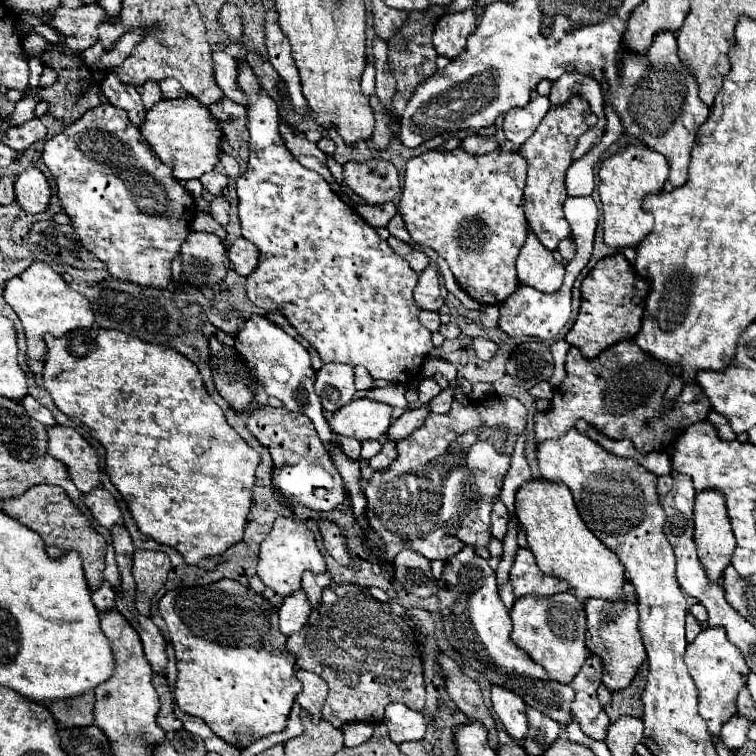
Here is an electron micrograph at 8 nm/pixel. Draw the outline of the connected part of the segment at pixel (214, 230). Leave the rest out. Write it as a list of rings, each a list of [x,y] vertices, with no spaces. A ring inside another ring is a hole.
[[[198,212],[194,216],[194,222],[192,222],[192,230],[194,232],[210,232],[210,234],[216,234],[218,238],[226,238],[226,230],[224,226],[220,226],[208,212]]]

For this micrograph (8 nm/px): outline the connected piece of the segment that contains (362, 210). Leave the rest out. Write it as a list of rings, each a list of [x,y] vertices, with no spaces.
[[[392,202],[386,204],[356,204],[356,212],[372,226],[372,228],[386,228],[390,218],[398,212]]]

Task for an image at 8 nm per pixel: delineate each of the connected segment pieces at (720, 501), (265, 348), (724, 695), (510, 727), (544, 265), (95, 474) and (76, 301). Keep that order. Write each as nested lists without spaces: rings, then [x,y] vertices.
[[[702,490],[696,494],[696,504],[694,504],[694,544],[698,550],[698,560],[704,564],[706,578],[710,582],[718,582],[724,568],[730,566],[730,558],[736,548],[736,538],[732,534],[732,526],[726,514],[726,504],[722,492],[714,490]]]
[[[252,314],[246,318],[246,324],[234,334],[234,348],[244,358],[248,370],[254,374],[256,382],[266,390],[268,396],[278,398],[290,412],[300,412],[308,416],[324,444],[334,440],[334,434],[328,426],[320,398],[314,392],[316,372],[312,368],[310,354],[300,342],[288,336],[278,324],[274,324],[266,316]]]
[[[710,626],[710,628],[702,630],[696,636],[696,640],[692,644],[688,644],[686,654],[684,654],[684,662],[688,666],[690,676],[696,682],[698,694],[700,694],[698,696],[700,716],[706,720],[710,734],[718,736],[722,724],[730,716],[736,714],[736,696],[746,686],[750,668],[748,668],[744,656],[738,652],[738,648],[732,642],[728,642],[722,626],[714,626],[714,628]]]
[[[492,686],[492,708],[500,718],[508,736],[514,742],[522,744],[528,732],[528,720],[526,720],[526,704],[518,698],[518,694],[500,686]]]
[[[532,232],[520,250],[516,270],[520,284],[540,292],[556,292],[564,280],[564,266],[554,260],[552,252],[546,250]]]
[[[50,426],[48,430],[48,450],[50,456],[58,458],[76,488],[86,494],[100,486],[100,466],[96,450],[70,426]]]
[[[34,262],[22,274],[14,276],[6,282],[4,298],[18,314],[24,332],[26,332],[26,356],[32,360],[44,360],[46,344],[44,334],[50,332],[52,336],[62,336],[74,328],[90,328],[92,326],[92,310],[88,300],[72,290],[60,274],[56,274],[48,264]]]

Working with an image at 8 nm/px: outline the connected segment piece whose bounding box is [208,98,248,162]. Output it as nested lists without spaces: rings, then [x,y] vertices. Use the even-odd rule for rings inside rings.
[[[222,98],[214,104],[208,106],[210,114],[214,116],[214,120],[218,122],[218,126],[222,128],[224,138],[228,140],[228,144],[238,152],[240,160],[248,160],[248,128],[246,128],[246,106],[232,102],[228,98]]]

